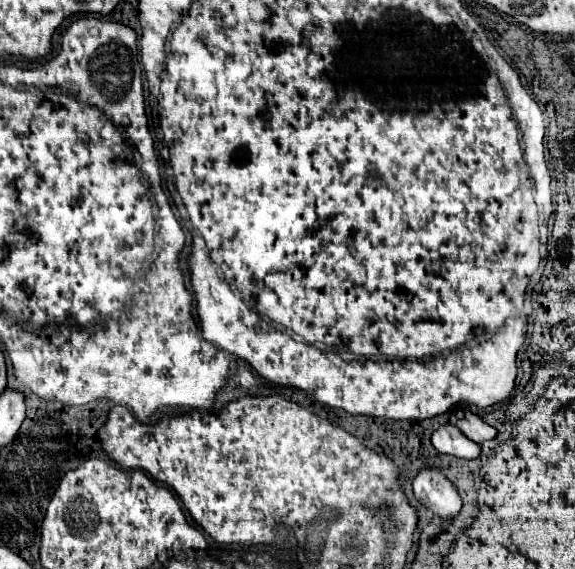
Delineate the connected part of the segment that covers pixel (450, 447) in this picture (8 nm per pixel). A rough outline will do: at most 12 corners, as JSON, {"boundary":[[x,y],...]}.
{"boundary":[[441,425],[433,433],[439,453],[477,459],[481,447],[455,425]]}

